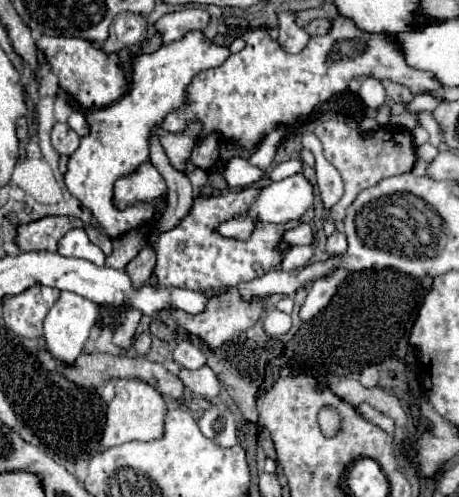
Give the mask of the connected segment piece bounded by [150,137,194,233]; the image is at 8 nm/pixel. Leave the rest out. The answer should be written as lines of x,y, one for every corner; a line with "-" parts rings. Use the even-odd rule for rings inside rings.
158,137
150,139
150,157
152,157
154,167
162,173
162,177
168,185
168,199
166,199
162,217
156,227
156,233
166,233
166,231
178,227
178,223
190,213
192,203
194,203
194,189
192,189
188,177
184,173
176,171
168,163
168,159
158,143

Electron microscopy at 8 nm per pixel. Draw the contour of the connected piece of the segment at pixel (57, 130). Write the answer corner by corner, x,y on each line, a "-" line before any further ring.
56,123
52,129
52,145
58,155
72,155
80,145
80,137
66,123

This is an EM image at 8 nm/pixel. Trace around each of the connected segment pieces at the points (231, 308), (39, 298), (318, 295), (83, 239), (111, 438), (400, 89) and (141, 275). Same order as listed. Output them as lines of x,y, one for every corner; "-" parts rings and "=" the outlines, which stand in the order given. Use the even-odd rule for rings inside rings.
230,293
222,305
210,305
210,309
198,317
190,317
188,313
172,313
172,317
176,319
178,327
216,349
236,333
250,329
262,315
264,305
266,301
262,301
262,305
242,305
242,301
238,301
238,293
=
34,285
34,289
26,289
18,297
6,297
2,303
6,327
22,337
42,337
44,317
58,299
58,293
58,289
=
338,269
338,273
334,273
332,277
328,279
322,279
322,281
316,281
312,285
312,289
308,291
308,297
306,301
302,303
300,307
300,321
308,321
312,319
318,311
322,311
328,301
332,299
332,295
336,293
336,287
342,283
342,279
348,275
348,271
342,271
=
70,229
60,241
58,241
58,253
64,257
78,257
92,261
94,265
104,265
104,253
100,247
96,247
84,229
=
130,379
124,383
124,391
118,393
112,403
108,405
106,411
106,425
102,431
102,437
98,441
98,453
128,443
128,441
152,441
162,437
164,433
164,413
166,413
166,405
162,395
148,383
140,381
140,379
=
382,81
384,83
384,89
386,89
386,95
396,101
396,103
410,103
414,99
412,91
406,89
404,85
398,85
398,83
392,83
392,81
=
146,245
128,265
126,265
126,273
130,273
130,279
134,281
134,285
144,285
144,281
150,279
152,271
156,265
156,253
152,245

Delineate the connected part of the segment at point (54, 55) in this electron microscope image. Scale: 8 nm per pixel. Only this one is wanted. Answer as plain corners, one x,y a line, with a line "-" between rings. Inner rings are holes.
46,37
38,39
38,49
42,49
48,59
52,73
60,79
60,87
66,89
84,109
98,109
114,103
126,91
124,69
118,65
118,57
106,55
102,49
86,39
78,37

